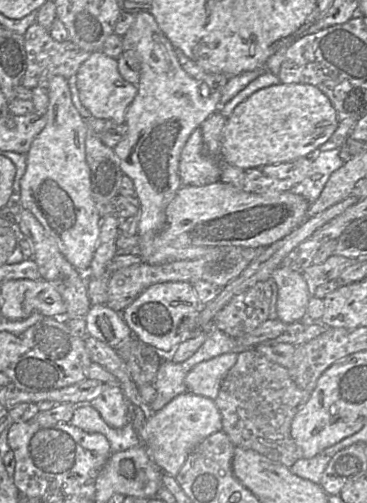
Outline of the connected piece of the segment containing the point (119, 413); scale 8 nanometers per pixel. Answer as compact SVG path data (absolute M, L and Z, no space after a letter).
M104 384L101 394L90 405L112 428L123 428L129 423L129 407L120 386Z

